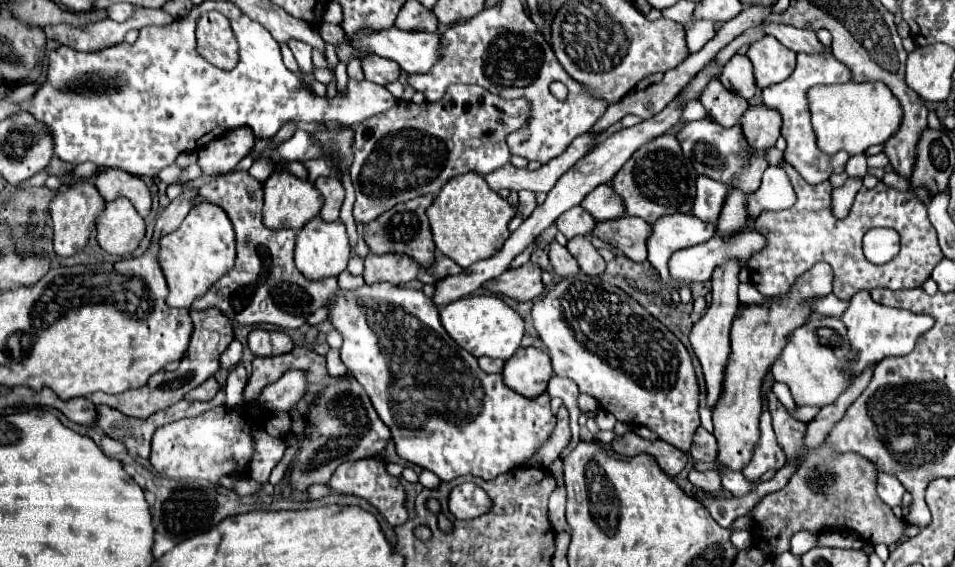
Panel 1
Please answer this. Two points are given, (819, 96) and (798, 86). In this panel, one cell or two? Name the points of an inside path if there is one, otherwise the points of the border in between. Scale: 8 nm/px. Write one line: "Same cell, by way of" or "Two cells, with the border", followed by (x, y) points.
Two cells, with the border (851, 156), (847, 152), (826, 155), (818, 147), (817, 137), (812, 127), (807, 94), (812, 87), (818, 85), (844, 84), (852, 80)

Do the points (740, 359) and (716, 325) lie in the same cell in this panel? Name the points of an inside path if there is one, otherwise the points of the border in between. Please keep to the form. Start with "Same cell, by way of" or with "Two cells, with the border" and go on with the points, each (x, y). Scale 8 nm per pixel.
Two cells, with the border (711, 410), (714, 410), (724, 392), (725, 370), (731, 355), (730, 331), (736, 316)

